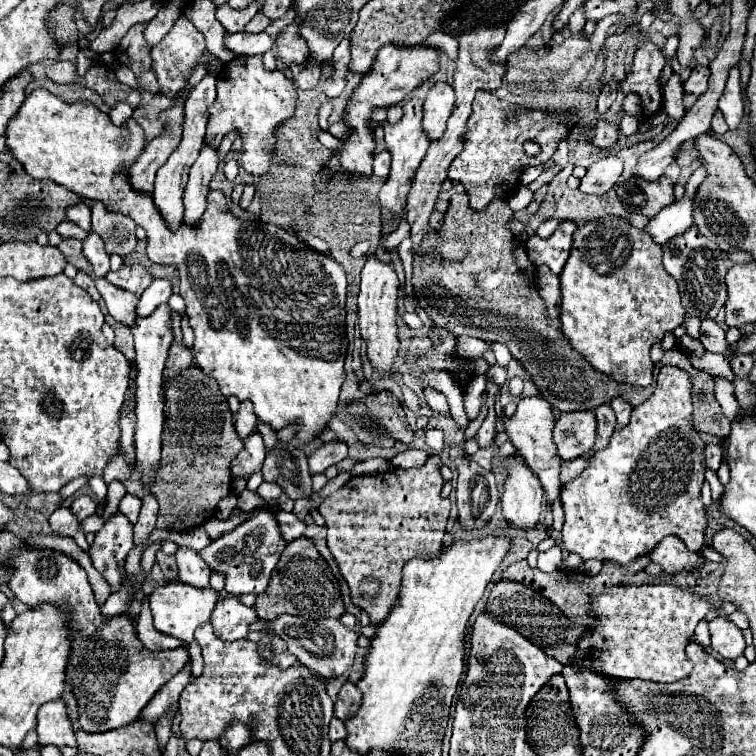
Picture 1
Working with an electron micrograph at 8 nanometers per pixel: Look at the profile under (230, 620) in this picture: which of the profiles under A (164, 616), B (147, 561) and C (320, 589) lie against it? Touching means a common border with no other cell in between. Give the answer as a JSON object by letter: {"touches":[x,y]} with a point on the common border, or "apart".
{"A":{"touches":[212,610]},"B":"apart","C":{"touches":[256,612]}}

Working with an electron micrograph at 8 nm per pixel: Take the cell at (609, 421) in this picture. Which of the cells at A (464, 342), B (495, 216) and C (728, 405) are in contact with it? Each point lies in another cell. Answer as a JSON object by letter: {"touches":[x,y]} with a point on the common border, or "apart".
{"A":"apart","B":{"touches":[601,404]},"C":"apart"}

